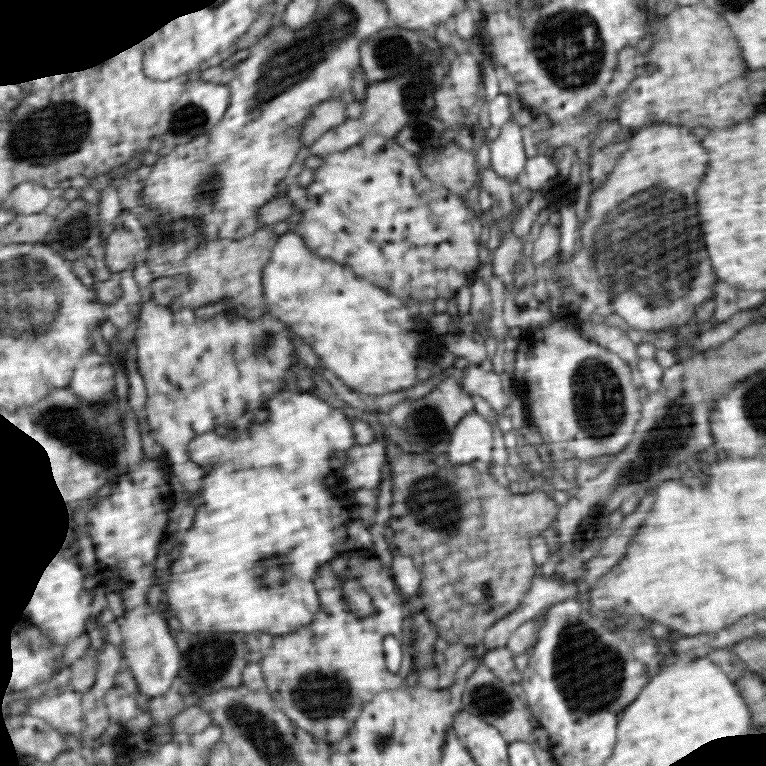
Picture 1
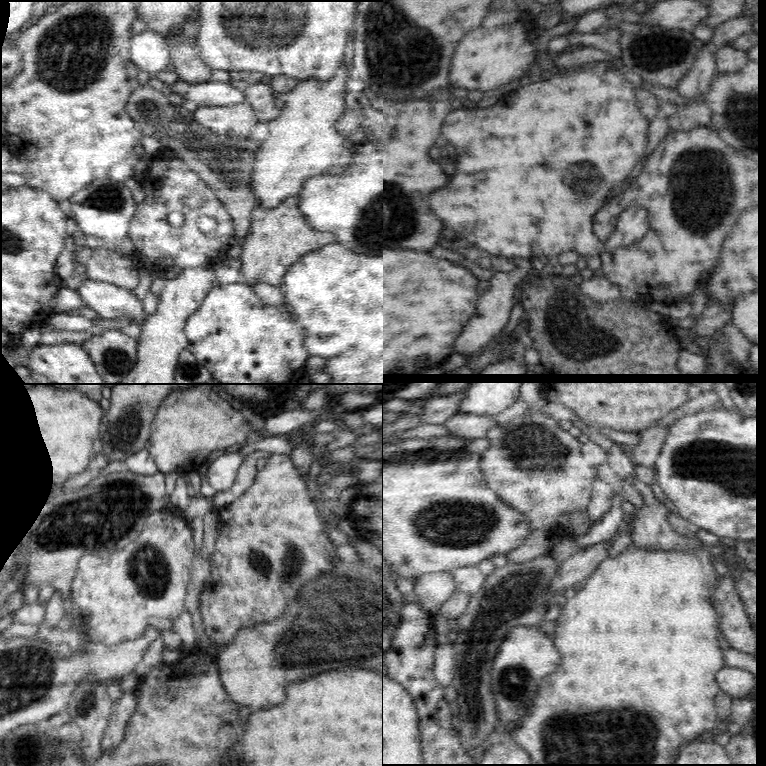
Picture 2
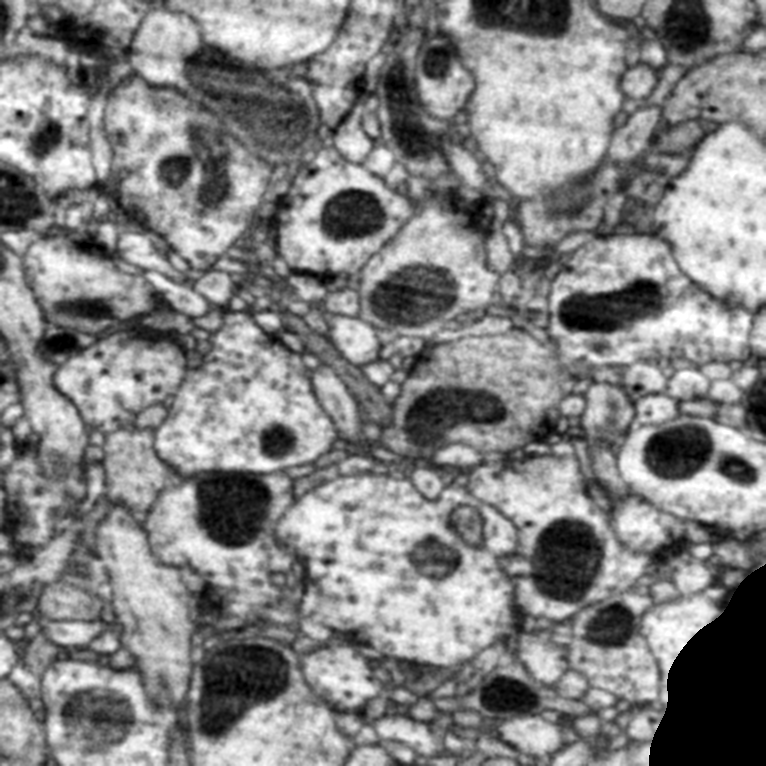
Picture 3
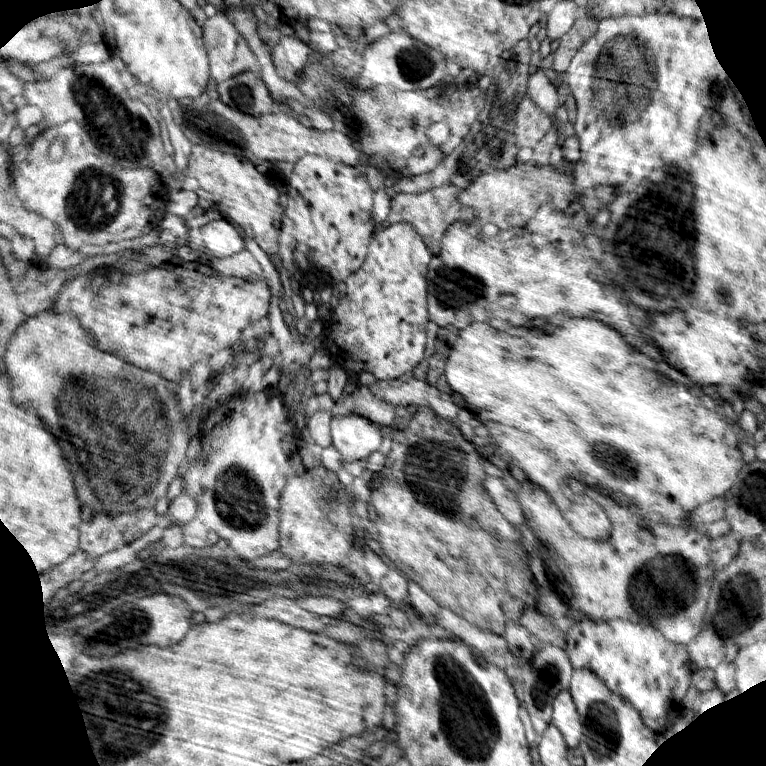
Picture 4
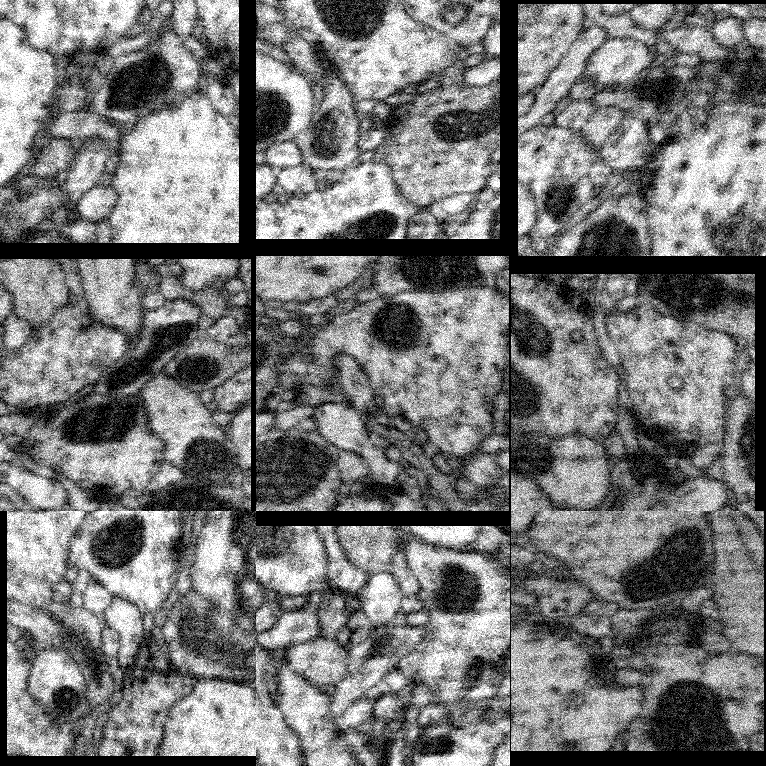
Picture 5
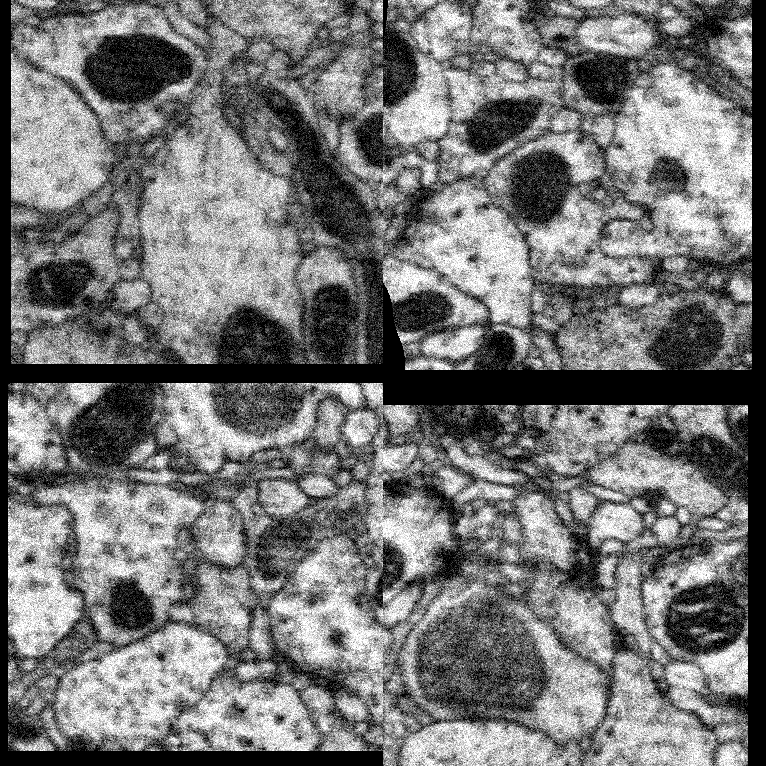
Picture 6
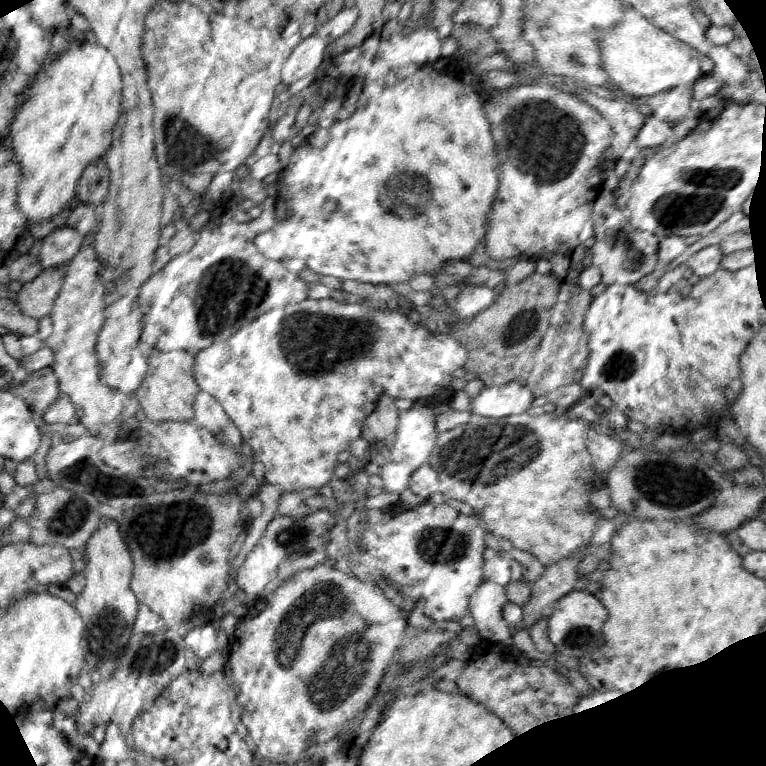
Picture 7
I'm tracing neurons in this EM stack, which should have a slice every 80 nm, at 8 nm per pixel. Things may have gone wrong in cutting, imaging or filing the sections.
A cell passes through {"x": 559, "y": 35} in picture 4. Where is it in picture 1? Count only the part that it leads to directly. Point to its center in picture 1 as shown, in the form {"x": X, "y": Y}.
{"x": 27, "y": 199}

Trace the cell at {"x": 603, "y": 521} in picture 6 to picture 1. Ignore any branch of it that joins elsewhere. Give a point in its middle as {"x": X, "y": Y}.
{"x": 508, "y": 154}

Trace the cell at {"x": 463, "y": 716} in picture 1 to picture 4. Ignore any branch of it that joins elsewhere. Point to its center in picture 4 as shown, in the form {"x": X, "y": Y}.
{"x": 565, "y": 717}

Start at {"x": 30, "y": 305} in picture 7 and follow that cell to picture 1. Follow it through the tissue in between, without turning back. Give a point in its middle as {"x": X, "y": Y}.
{"x": 121, "y": 252}

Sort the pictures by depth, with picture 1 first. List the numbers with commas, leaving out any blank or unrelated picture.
1, 6, 4, 2, 3, 5, 7

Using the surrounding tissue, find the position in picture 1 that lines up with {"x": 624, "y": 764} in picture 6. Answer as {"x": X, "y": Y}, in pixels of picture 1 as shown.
{"x": 723, "y": 86}

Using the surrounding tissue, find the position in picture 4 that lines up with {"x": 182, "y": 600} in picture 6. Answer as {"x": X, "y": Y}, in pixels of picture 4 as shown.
{"x": 455, "y": 245}

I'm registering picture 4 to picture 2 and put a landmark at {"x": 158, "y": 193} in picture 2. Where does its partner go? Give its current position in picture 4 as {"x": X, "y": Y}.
{"x": 432, "y": 105}

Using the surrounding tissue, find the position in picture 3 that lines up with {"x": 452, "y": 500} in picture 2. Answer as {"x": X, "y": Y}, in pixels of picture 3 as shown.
{"x": 351, "y": 240}

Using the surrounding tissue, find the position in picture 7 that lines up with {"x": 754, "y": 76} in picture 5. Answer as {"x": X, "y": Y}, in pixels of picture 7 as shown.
{"x": 341, "y": 72}

